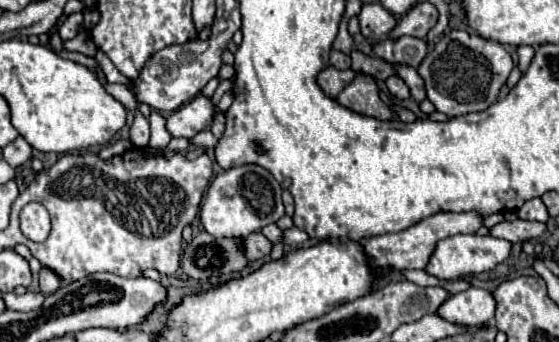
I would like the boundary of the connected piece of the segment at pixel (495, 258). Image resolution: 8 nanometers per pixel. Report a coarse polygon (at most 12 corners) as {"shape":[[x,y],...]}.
{"shape":[[456,234],[438,242],[426,272],[442,280],[504,262],[512,244]]}

